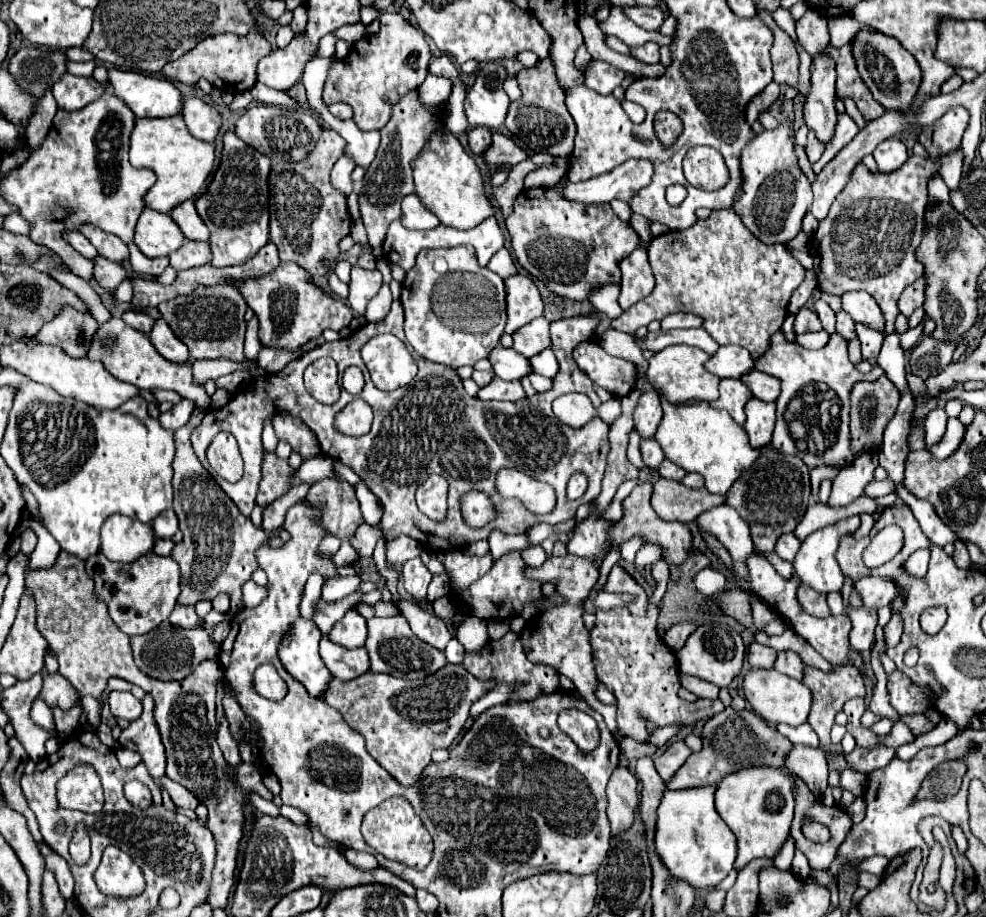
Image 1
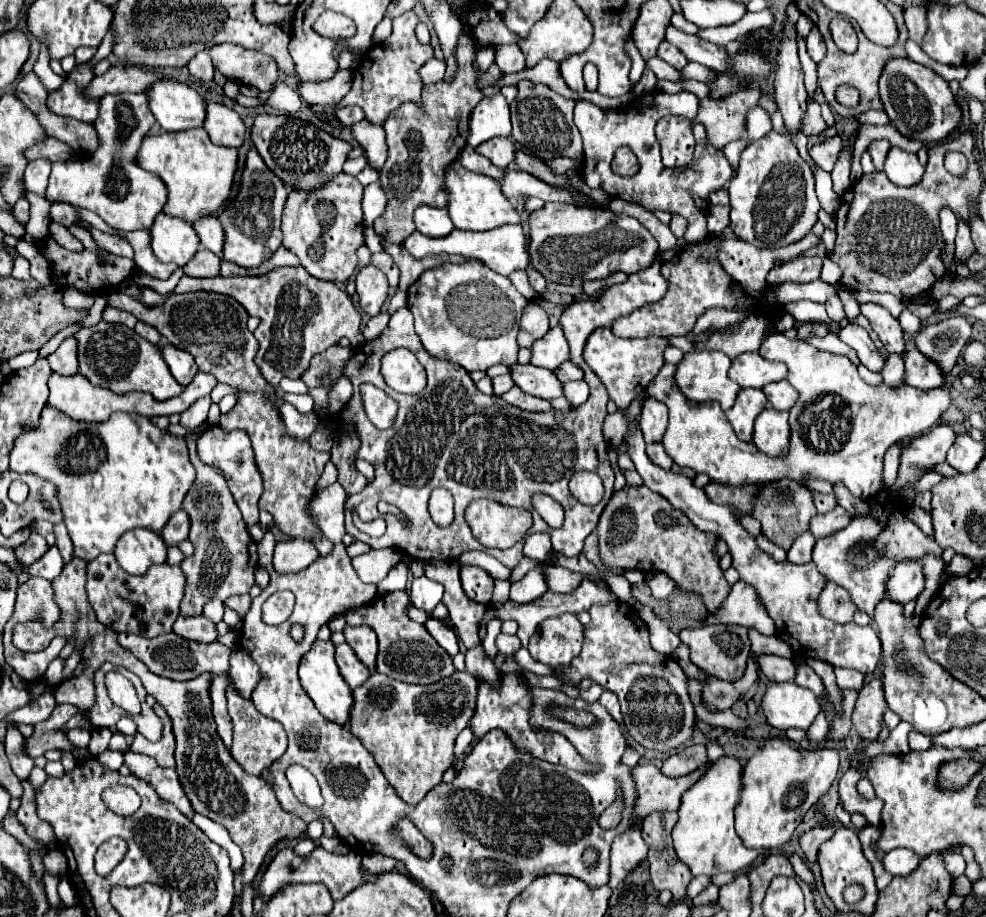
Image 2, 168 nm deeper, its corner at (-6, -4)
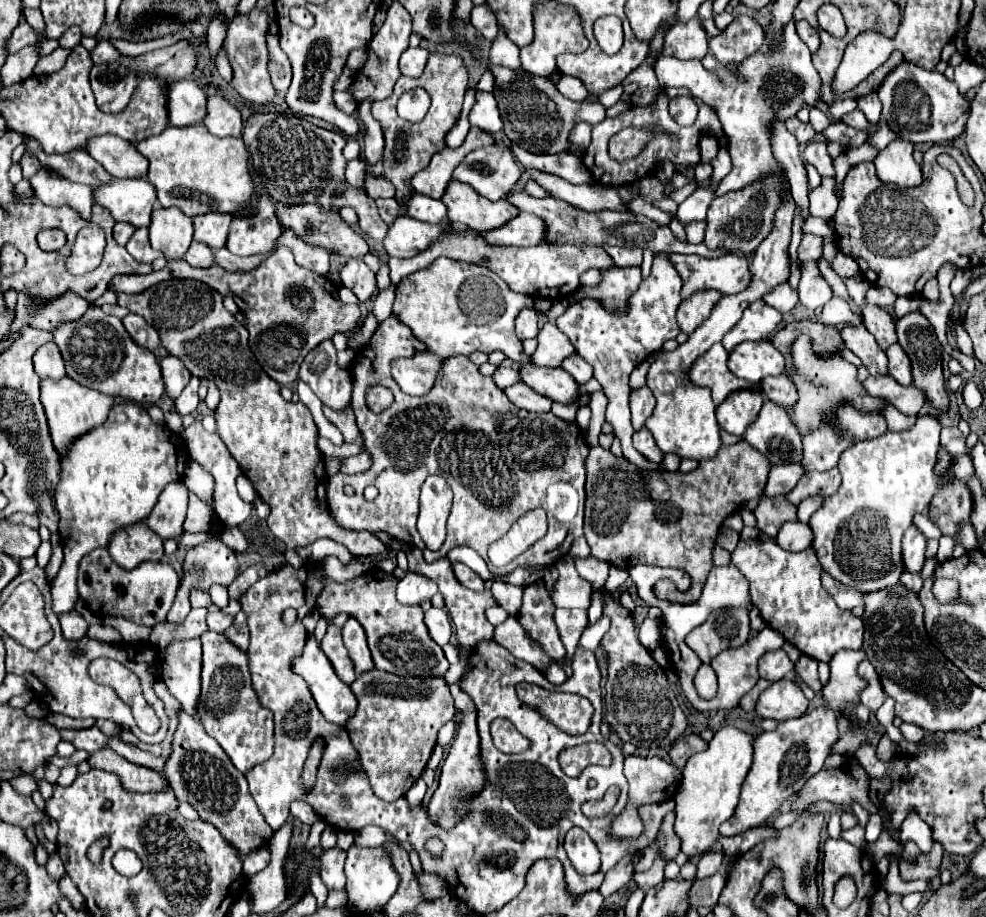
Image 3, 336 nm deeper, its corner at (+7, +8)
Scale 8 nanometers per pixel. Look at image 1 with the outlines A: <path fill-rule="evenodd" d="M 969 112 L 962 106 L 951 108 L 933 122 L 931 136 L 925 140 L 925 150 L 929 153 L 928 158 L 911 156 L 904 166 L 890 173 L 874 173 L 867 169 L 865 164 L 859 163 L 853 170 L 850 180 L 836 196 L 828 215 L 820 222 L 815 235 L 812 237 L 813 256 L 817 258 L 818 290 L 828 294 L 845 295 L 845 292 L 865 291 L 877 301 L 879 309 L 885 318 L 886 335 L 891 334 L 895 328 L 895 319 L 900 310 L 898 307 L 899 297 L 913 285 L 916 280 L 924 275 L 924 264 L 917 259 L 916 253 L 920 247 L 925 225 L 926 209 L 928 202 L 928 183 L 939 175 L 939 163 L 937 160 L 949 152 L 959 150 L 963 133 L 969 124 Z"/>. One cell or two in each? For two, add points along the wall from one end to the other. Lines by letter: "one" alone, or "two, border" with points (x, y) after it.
A: one

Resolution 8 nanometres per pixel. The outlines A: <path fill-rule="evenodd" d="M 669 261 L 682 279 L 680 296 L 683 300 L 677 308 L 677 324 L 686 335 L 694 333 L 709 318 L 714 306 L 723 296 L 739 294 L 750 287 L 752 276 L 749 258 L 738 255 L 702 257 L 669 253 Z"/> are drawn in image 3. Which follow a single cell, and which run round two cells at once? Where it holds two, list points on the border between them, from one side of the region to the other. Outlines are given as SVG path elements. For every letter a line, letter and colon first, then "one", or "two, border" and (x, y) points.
A: two, border (724, 295), (718, 289), (700, 288), (683, 300)

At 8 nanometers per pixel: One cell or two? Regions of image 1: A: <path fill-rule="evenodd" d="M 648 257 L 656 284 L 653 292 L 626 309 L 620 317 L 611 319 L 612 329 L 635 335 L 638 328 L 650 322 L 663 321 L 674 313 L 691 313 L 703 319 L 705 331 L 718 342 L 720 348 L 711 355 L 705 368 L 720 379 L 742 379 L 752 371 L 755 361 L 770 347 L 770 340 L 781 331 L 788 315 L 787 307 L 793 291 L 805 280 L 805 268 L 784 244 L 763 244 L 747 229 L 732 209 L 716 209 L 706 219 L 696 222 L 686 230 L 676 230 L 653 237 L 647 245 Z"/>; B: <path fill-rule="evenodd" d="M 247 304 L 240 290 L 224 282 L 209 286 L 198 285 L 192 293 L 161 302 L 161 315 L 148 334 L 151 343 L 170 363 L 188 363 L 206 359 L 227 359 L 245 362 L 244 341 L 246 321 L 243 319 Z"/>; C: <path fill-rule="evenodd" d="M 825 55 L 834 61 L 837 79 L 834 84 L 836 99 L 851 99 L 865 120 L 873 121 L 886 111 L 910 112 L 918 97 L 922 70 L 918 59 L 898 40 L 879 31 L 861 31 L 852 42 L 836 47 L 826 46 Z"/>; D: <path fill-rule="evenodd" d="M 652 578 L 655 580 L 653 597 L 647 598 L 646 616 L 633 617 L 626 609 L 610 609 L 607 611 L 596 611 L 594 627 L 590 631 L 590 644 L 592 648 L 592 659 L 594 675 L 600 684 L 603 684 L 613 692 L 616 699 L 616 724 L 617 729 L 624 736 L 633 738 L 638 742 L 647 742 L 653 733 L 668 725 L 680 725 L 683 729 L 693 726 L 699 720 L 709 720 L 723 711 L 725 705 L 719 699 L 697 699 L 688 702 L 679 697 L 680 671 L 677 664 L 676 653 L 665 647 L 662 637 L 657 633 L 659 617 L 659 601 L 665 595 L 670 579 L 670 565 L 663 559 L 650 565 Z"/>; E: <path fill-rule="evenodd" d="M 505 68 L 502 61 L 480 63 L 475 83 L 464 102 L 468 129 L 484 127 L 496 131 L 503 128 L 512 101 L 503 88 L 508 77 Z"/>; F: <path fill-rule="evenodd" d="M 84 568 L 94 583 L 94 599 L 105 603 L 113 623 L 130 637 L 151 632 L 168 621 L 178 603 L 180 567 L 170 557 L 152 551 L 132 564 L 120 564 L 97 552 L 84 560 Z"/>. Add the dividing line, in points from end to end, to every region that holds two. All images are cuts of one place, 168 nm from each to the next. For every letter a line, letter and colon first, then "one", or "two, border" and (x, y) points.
A: two, border (720, 346), (723, 344), (741, 345), (750, 353), (754, 361)
B: two, border (160, 318), (186, 346), (191, 360)
C: two, border (852, 42), (852, 56), (860, 78), (871, 95), (886, 110)
D: one
E: one
F: one

